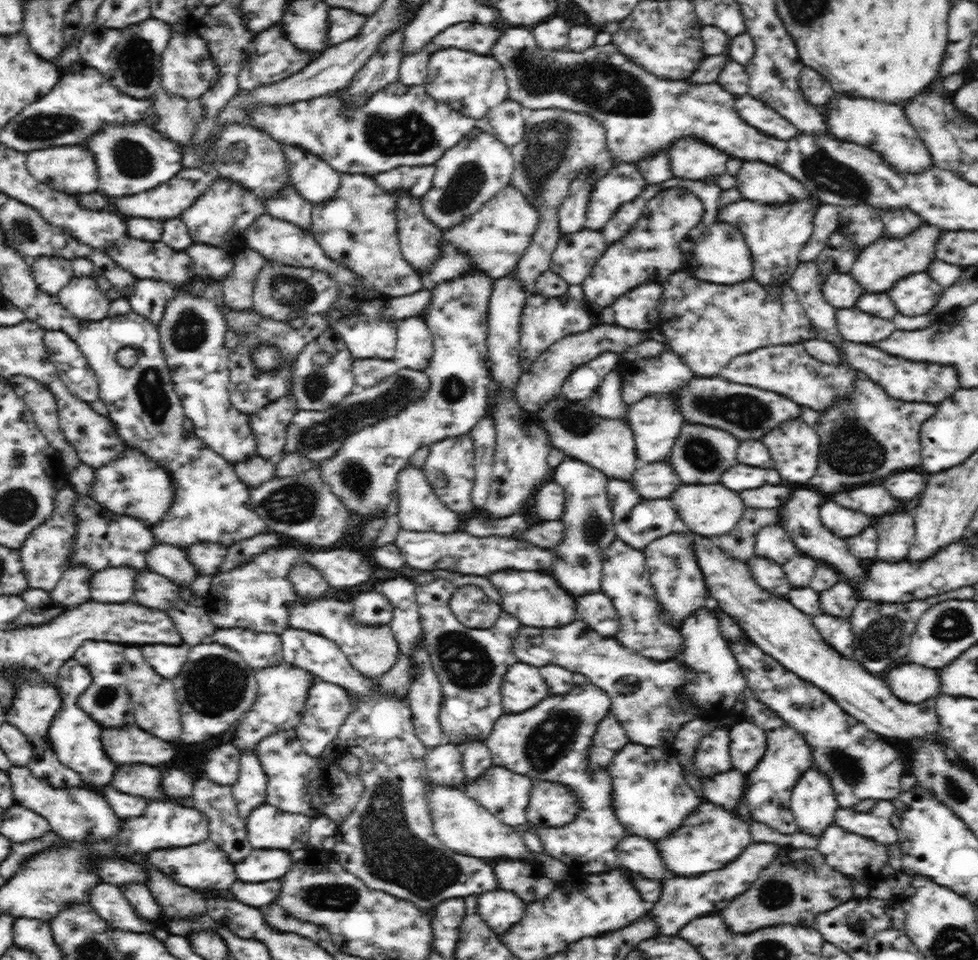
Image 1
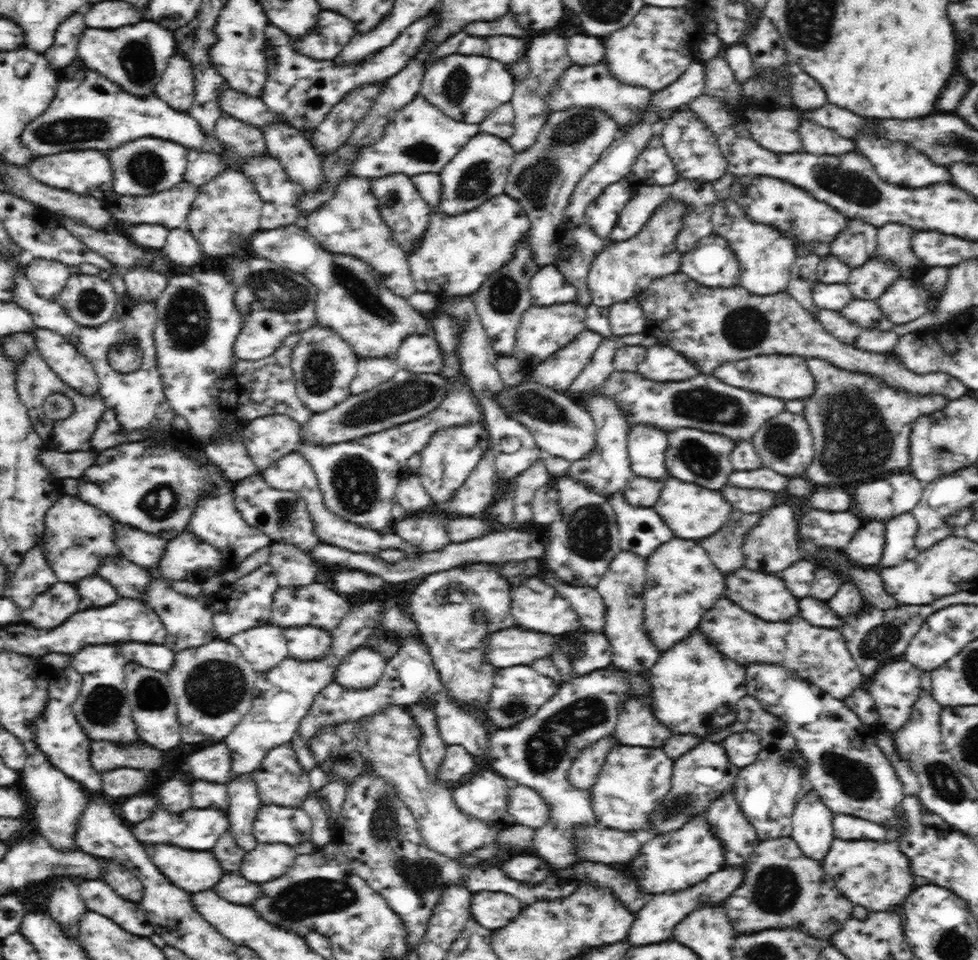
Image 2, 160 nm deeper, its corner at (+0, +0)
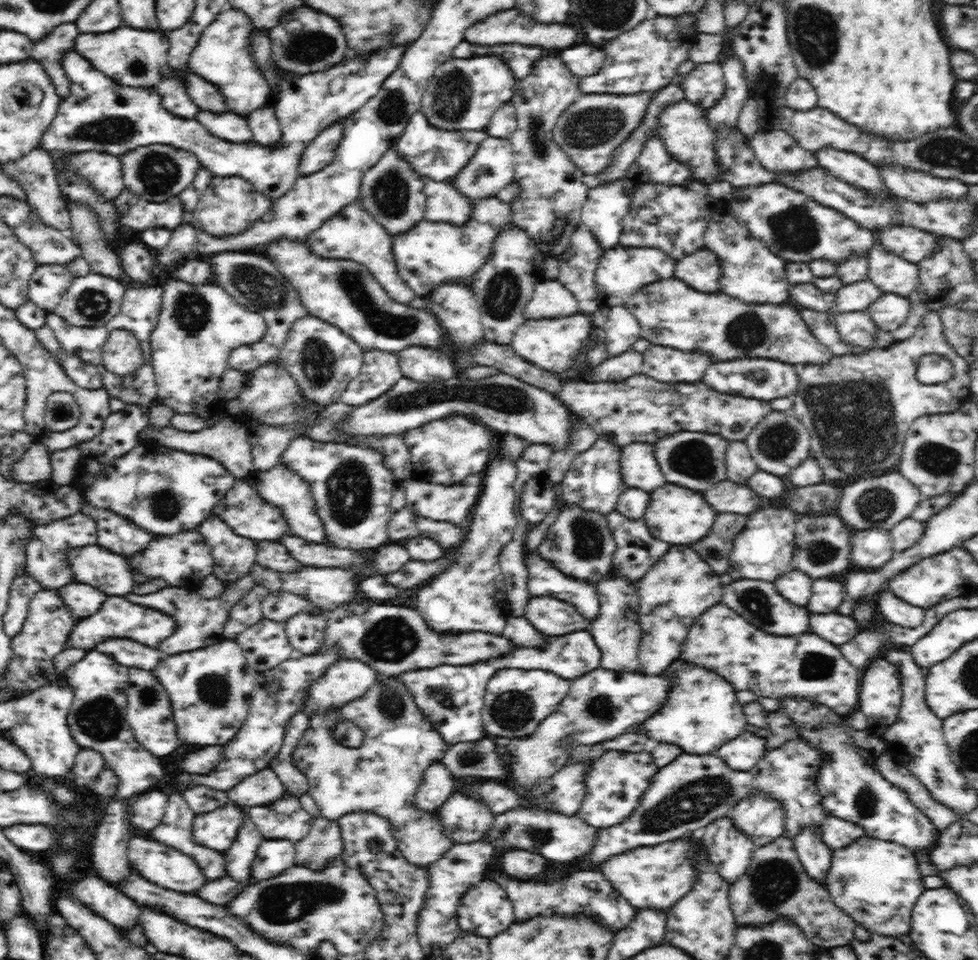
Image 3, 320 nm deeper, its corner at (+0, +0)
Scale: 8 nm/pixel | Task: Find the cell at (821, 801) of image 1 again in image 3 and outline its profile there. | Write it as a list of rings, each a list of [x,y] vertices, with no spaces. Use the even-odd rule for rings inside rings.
[[[804,829],[793,838],[793,843],[804,870],[826,886],[832,852],[822,843],[820,836],[820,830]]]

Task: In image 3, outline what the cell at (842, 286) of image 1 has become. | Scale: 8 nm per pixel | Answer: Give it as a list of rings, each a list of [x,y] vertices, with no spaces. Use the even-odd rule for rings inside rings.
[[[788,284],[789,303],[797,309],[828,311],[835,305],[836,295],[824,293],[814,284]]]

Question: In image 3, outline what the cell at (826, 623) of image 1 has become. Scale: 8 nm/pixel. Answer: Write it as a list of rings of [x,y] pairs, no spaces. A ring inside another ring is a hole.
[[[716,603],[705,610],[691,626],[686,640],[683,641],[680,660],[699,664],[699,667],[716,671],[723,679],[727,679],[737,691],[751,690],[756,696],[764,698],[807,698],[816,704],[827,706],[836,714],[849,716],[859,704],[859,690],[863,678],[863,670],[854,667],[842,655],[840,647],[820,635],[805,632],[801,635],[773,635],[755,627],[747,619],[742,618],[735,610],[724,603]]]

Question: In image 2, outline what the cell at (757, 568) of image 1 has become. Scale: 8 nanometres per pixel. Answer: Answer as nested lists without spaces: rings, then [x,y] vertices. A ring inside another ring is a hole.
[[[740,567],[731,572],[725,584],[725,597],[758,618],[770,622],[786,622],[799,614],[799,600],[786,589],[778,575]]]

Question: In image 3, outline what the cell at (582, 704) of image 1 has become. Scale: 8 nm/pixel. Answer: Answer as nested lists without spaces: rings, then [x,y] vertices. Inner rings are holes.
[[[596,668],[578,678],[570,681],[569,693],[561,699],[561,703],[557,709],[548,715],[536,727],[532,733],[532,738],[526,735],[526,738],[512,738],[508,744],[508,750],[512,752],[512,776],[514,780],[524,786],[530,788],[532,784],[536,784],[538,780],[550,780],[554,772],[558,772],[567,764],[567,758],[570,757],[570,750],[575,745],[595,745],[600,742],[612,740],[620,734],[633,727],[637,727],[645,720],[648,720],[653,714],[664,706],[664,694],[668,694],[668,682],[664,682],[664,678],[660,675],[643,675],[634,673],[634,671],[613,671]]]

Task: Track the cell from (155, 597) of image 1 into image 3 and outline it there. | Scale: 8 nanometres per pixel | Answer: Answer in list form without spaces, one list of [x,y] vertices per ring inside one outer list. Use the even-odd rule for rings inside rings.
[[[99,545],[76,550],[68,562],[72,562],[71,570],[76,570],[76,583],[94,586],[106,596],[124,596],[135,586],[127,559]]]

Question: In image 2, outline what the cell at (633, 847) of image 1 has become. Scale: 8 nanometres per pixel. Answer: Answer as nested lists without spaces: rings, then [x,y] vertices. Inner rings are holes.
[[[600,824],[579,828],[577,831],[578,857],[584,861],[604,863],[609,866],[624,867],[634,860],[640,852],[640,842],[634,837],[633,832],[609,829]]]

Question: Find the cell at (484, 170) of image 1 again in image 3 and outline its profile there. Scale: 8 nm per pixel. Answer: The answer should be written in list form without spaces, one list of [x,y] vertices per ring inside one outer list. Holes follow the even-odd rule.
[[[485,138],[477,147],[473,157],[460,174],[454,176],[453,185],[457,192],[467,197],[470,201],[494,197],[494,194],[502,191],[513,182],[515,173],[515,154],[511,140],[508,138]]]

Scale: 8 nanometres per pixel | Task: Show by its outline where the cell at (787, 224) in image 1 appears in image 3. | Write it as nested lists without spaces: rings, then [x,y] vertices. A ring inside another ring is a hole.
[[[732,214],[714,216],[704,234],[704,247],[720,261],[718,291],[740,299],[745,303],[786,303],[788,298],[787,263],[764,246],[760,239],[752,237]]]

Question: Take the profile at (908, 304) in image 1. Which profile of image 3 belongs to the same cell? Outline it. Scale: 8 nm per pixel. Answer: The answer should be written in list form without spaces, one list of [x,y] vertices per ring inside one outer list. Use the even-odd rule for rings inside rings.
[[[882,293],[868,308],[866,313],[878,329],[892,332],[907,321],[911,310],[908,296]]]

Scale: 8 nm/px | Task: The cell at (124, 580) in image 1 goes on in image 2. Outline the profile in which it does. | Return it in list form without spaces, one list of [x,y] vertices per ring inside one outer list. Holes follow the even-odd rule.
[[[98,575],[85,577],[75,584],[81,602],[81,610],[92,606],[108,606],[118,598],[118,592]]]

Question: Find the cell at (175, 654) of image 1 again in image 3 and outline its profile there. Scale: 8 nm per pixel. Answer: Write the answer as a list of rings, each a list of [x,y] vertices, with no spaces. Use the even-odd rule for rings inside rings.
[[[120,638],[99,642],[93,649],[103,652],[104,655],[110,655],[121,666],[147,671],[156,669],[158,662],[166,658],[166,654],[160,650],[152,650],[138,642],[120,640]]]

